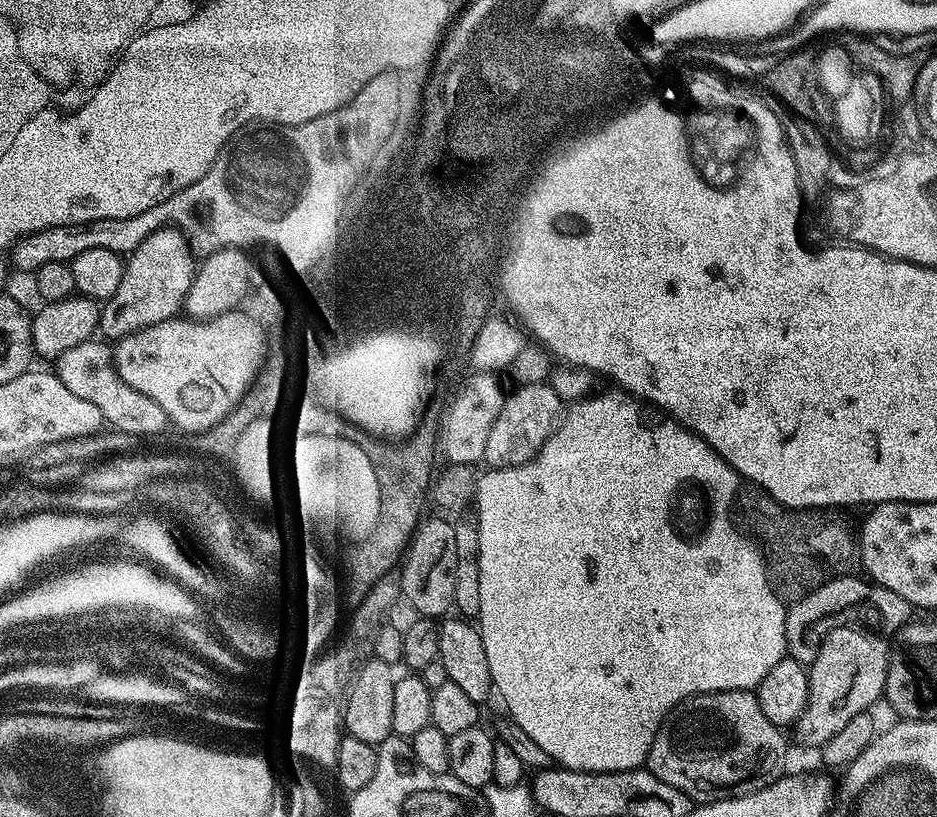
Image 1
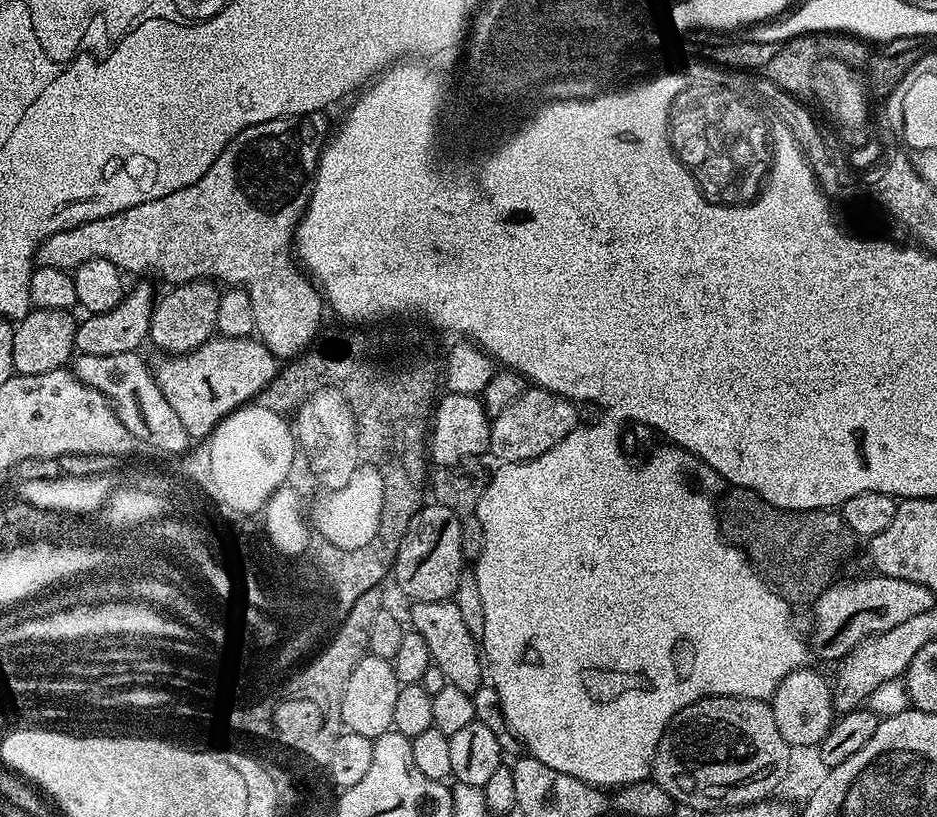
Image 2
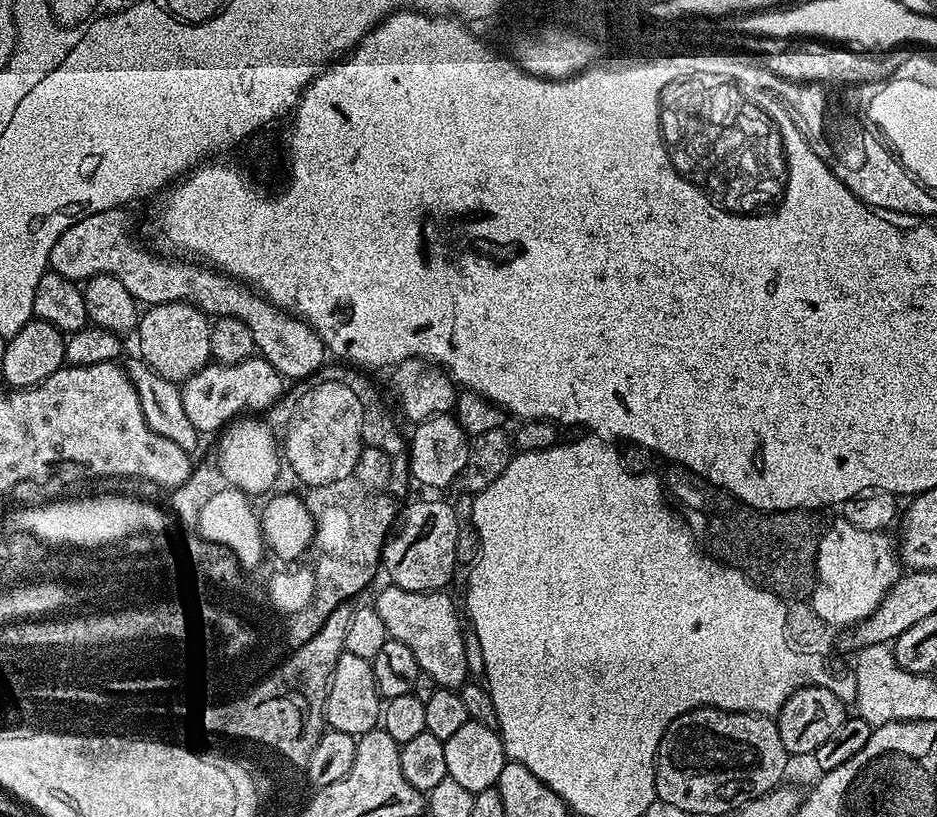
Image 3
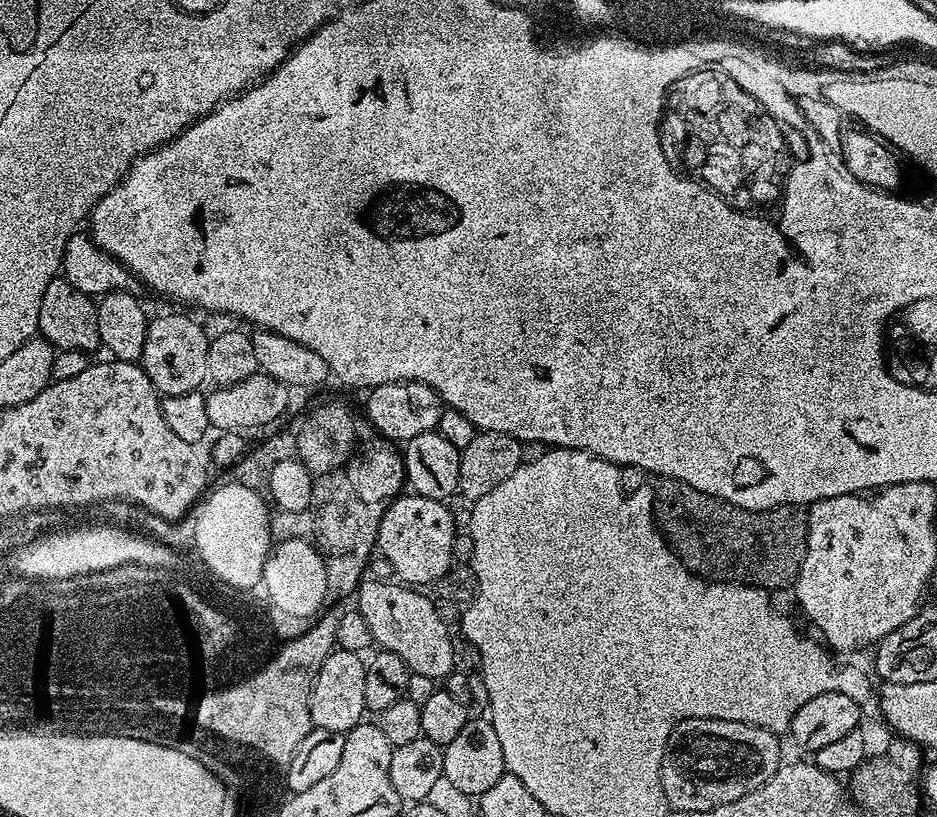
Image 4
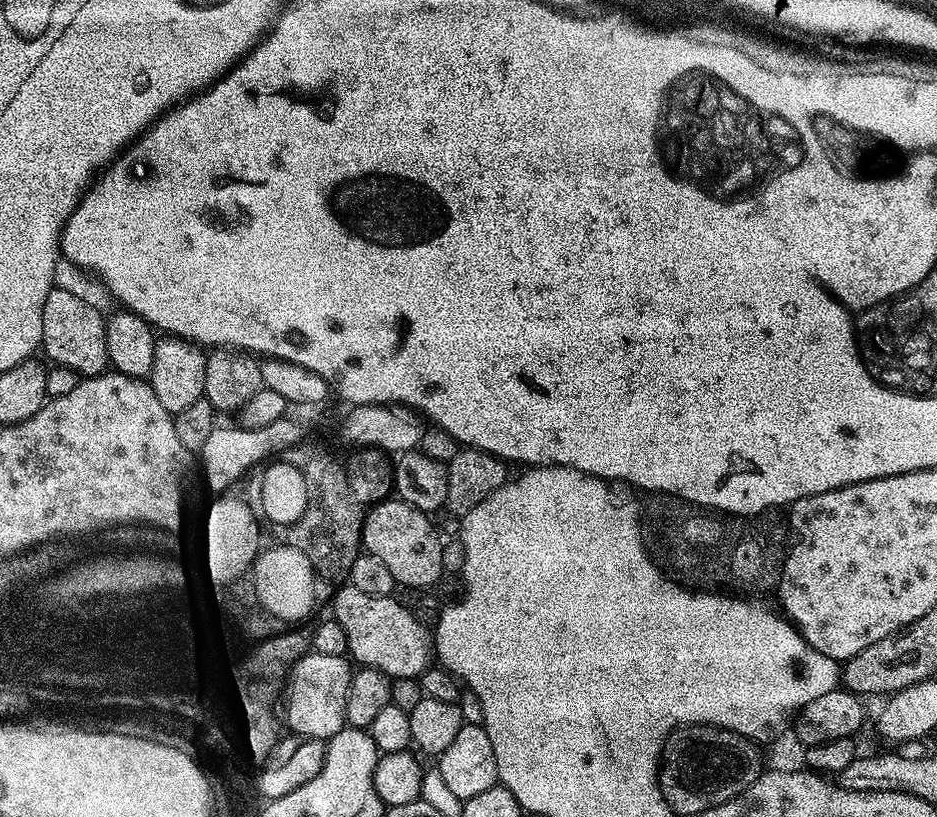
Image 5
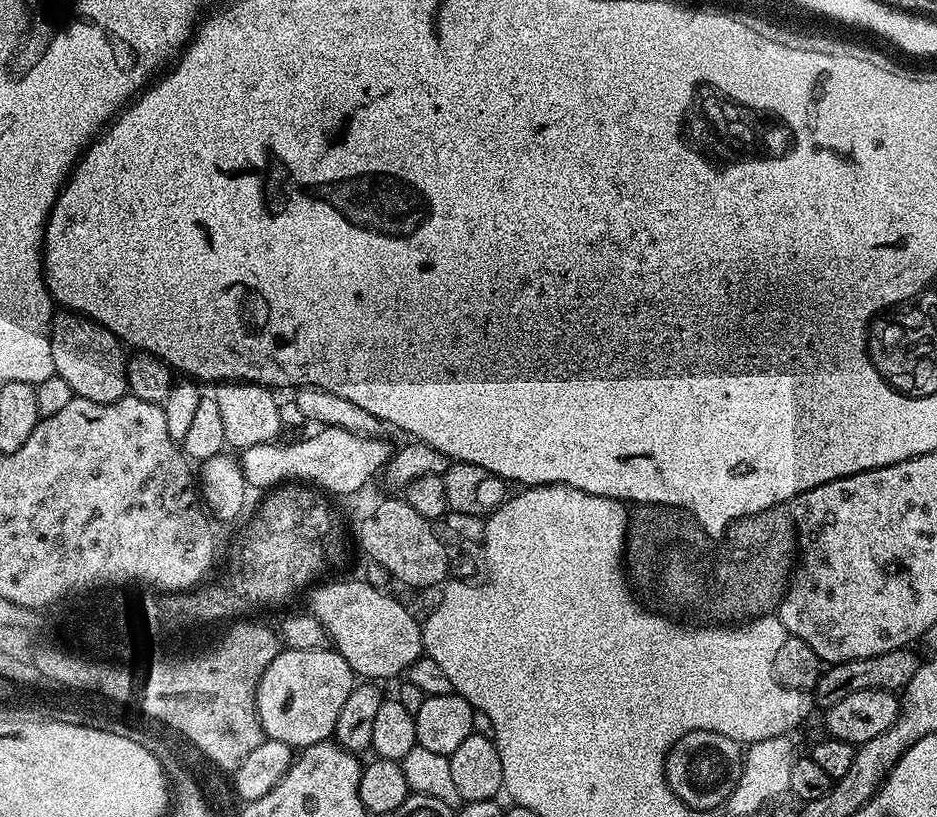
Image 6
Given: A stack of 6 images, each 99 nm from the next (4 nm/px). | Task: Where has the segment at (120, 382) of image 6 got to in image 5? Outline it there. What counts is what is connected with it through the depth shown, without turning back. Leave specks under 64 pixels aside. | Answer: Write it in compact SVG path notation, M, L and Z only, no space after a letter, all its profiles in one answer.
M49 287L44 293L46 298L46 306L42 306L42 352L43 355L48 355L52 359L53 365L69 368L76 372L77 377L87 378L89 376L103 376L105 372L109 371L110 365L108 363L108 350L106 348L106 316L105 313L100 313L94 305L88 300L83 300L76 292L71 292L68 288L52 288Z

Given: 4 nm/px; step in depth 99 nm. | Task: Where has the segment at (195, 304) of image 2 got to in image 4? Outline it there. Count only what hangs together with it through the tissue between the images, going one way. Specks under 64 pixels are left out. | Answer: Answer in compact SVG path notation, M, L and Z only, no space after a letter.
M168 312L165 316L153 315L149 319L146 342L142 346L139 363L161 397L195 392L201 387L200 383L205 383L209 379L207 372L209 341L210 336L204 333L203 326L180 312Z

